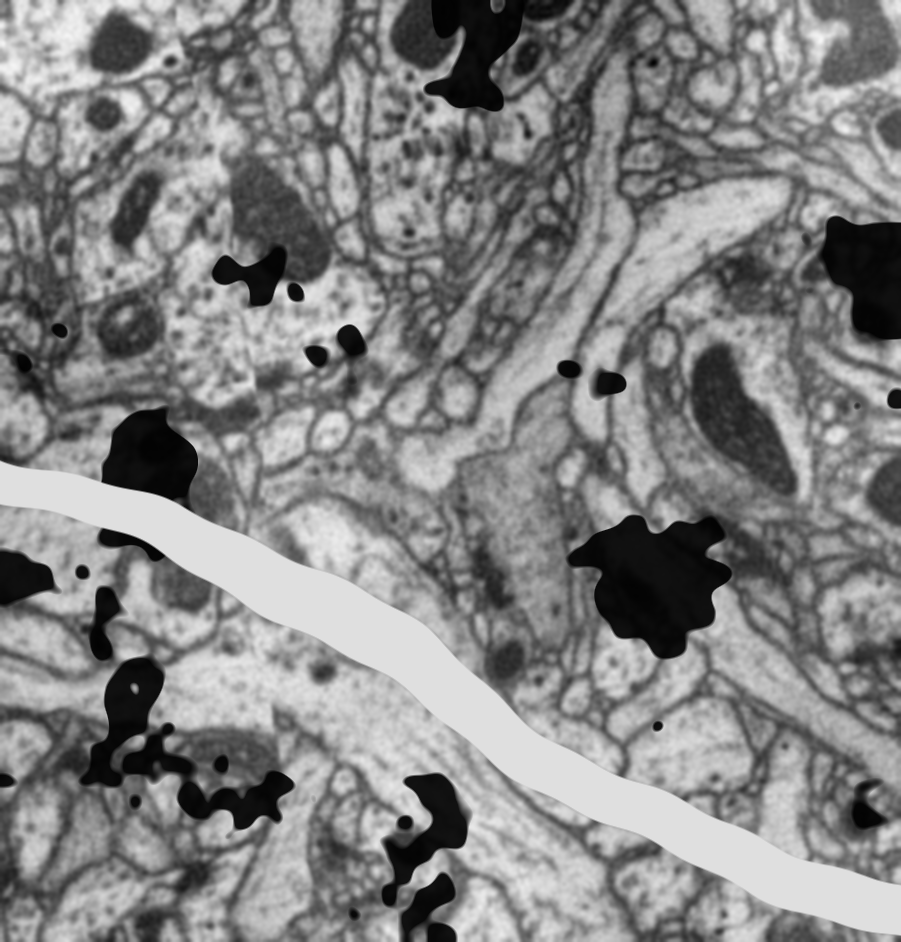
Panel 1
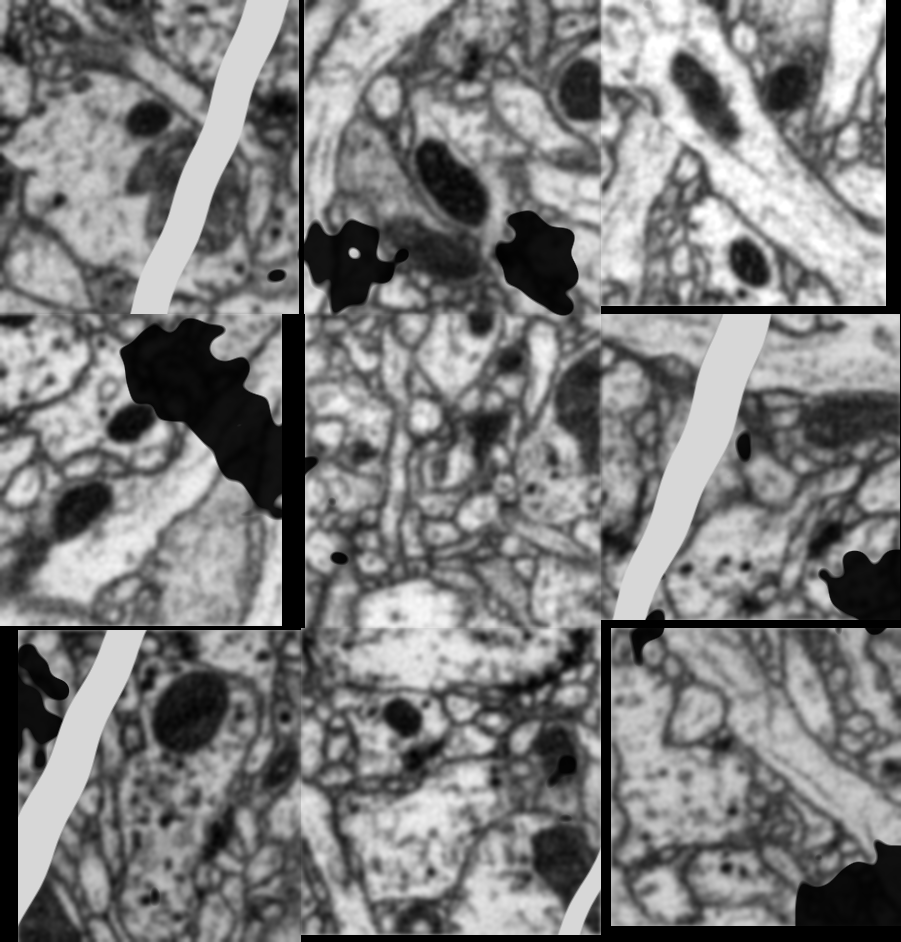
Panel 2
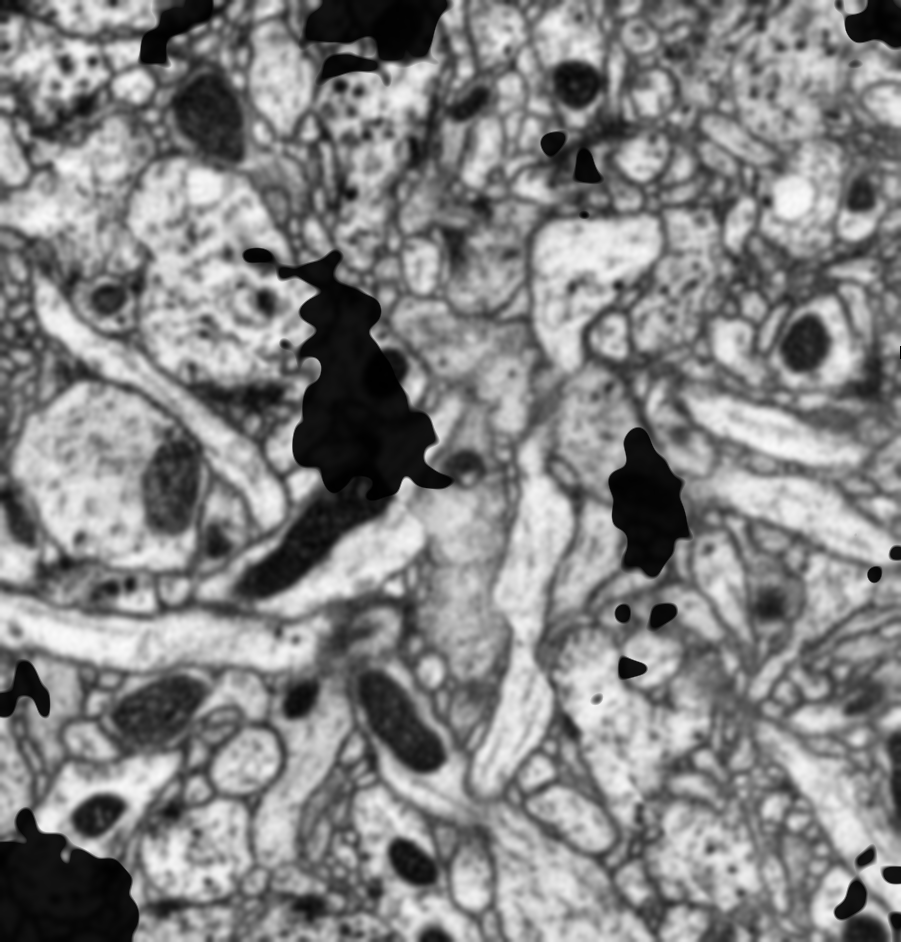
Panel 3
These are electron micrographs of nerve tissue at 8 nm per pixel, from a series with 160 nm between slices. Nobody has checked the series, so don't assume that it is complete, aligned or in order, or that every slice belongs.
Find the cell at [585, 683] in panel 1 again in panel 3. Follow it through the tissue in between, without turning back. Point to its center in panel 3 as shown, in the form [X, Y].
[539, 770]

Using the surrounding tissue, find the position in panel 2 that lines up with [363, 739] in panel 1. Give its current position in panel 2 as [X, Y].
[669, 106]

